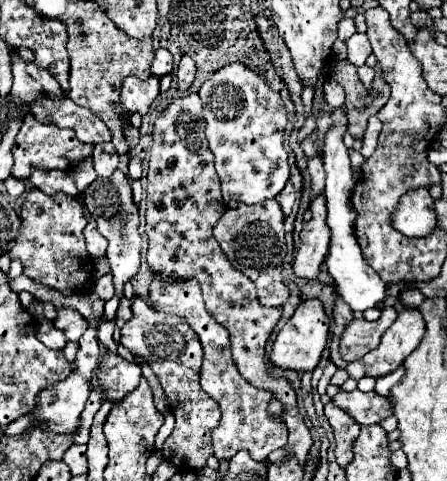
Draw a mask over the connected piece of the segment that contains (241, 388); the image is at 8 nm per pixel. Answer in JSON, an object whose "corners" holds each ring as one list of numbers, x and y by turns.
{"corners":[[153,275,151,289,149,289,149,303,153,305,153,309,161,313,175,313,183,317,201,339,201,345,205,351,203,367,201,367,201,389,205,389,207,395,211,395,221,407,221,421,211,435,213,455,217,459,231,459,237,451,249,451,253,459,265,461,271,451,283,447,287,443,285,425,281,425,277,419,269,417,267,413,267,403,273,397,271,391,253,387,237,371,237,365,233,363,231,351,229,351,229,343,231,343,229,331,225,331,225,327,213,321,213,317,207,313,197,279,165,281,159,275]]}

